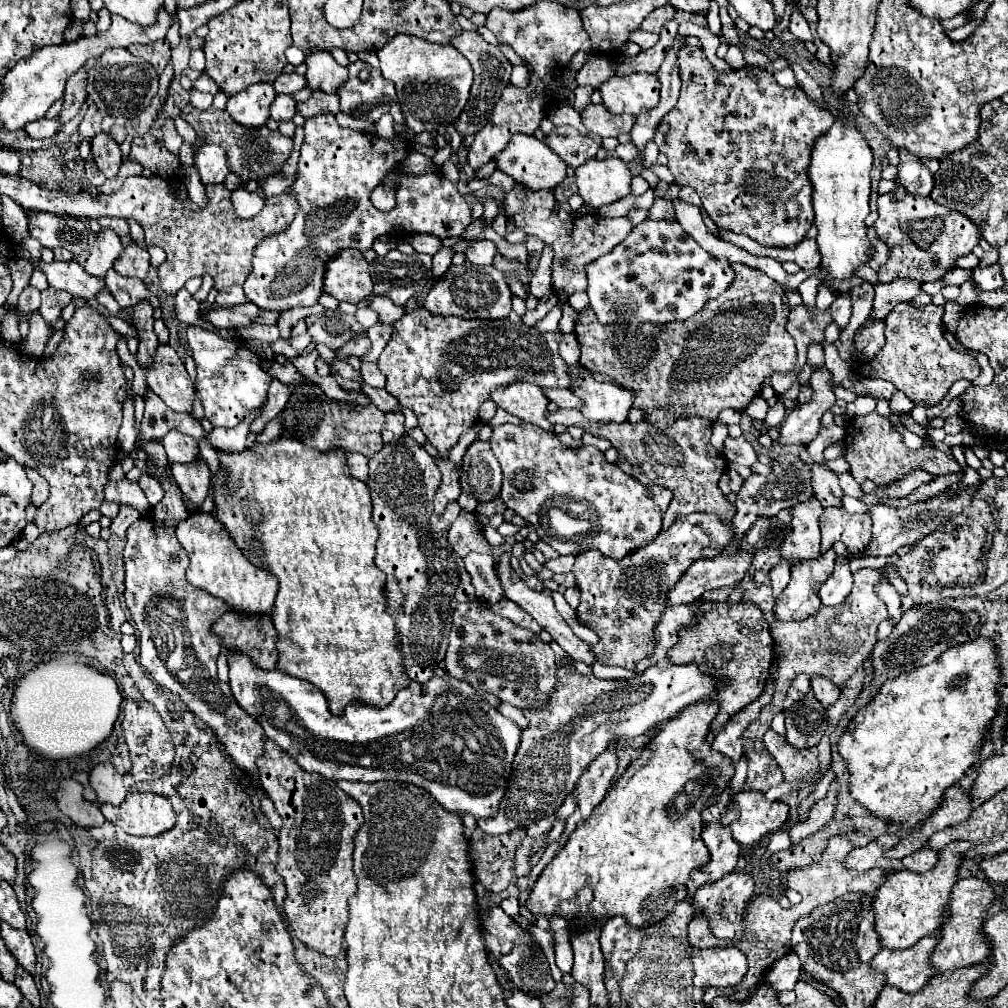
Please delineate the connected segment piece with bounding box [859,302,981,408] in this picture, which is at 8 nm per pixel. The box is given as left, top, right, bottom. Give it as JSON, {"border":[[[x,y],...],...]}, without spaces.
{"border":[[[903,302],[887,316],[885,346],[875,354],[871,362],[861,362],[859,372],[867,378],[881,378],[893,383],[915,405],[938,405],[957,380],[975,380],[979,376],[979,364],[973,356],[955,352],[943,338],[943,306],[927,304],[923,310]]]}

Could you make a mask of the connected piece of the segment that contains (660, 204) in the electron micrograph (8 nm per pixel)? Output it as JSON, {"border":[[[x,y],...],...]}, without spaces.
{"border":[[[657,196],[653,208],[649,210],[649,220],[661,220],[661,218],[675,220],[675,212],[673,212],[673,204],[669,200]]]}

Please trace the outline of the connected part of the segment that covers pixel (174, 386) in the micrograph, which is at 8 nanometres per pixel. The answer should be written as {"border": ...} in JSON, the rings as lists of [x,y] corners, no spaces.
{"border":[[[159,344],[157,354],[153,356],[151,368],[145,368],[145,378],[149,388],[175,412],[193,410],[195,390],[193,382],[177,356],[177,352],[169,344]]]}

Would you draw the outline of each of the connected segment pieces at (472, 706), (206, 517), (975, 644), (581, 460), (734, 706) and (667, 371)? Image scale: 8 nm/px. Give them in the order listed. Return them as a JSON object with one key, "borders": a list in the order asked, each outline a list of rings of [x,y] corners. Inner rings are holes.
{"borders":[[[[229,650],[229,652],[227,652],[227,664],[229,664],[229,686],[231,686],[231,692],[233,692],[235,700],[237,700],[237,704],[239,704],[249,716],[253,716],[253,718],[261,724],[261,728],[265,730],[267,738],[273,740],[277,746],[281,746],[303,770],[307,770],[307,772],[317,772],[317,774],[321,774],[321,776],[327,778],[327,780],[355,780],[355,782],[401,780],[401,782],[411,782],[411,784],[417,784],[417,786],[425,788],[427,792],[431,792],[431,794],[437,798],[437,802],[439,802],[445,810],[449,810],[449,812],[469,812],[469,814],[473,814],[475,818],[489,818],[489,816],[497,814],[499,802],[501,802],[501,798],[503,798],[503,792],[505,792],[507,782],[509,782],[509,776],[511,776],[511,764],[513,764],[513,758],[515,758],[515,754],[517,754],[517,746],[519,746],[519,742],[521,742],[521,728],[519,728],[515,722],[511,722],[509,718],[505,718],[501,712],[497,712],[493,706],[489,706],[489,704],[481,698],[481,694],[479,694],[473,686],[469,686],[469,682],[457,680],[457,678],[453,678],[453,676],[449,676],[449,674],[445,674],[443,678],[435,676],[433,680],[429,680],[429,682],[425,682],[425,684],[413,682],[411,686],[407,686],[405,690],[401,690],[401,692],[395,696],[395,700],[393,700],[387,708],[383,708],[383,710],[377,710],[377,708],[371,708],[371,706],[353,706],[353,704],[351,704],[351,706],[345,708],[345,714],[343,714],[343,716],[333,716],[333,714],[329,712],[329,706],[327,706],[327,700],[325,700],[323,692],[317,690],[313,684],[309,684],[309,682],[305,682],[305,680],[293,678],[293,676],[289,676],[289,674],[277,670],[277,668],[273,668],[271,672],[269,672],[269,670],[261,670],[259,666],[255,666],[255,664],[249,660],[249,656],[241,654],[239,650]]],[[[191,512],[187,520],[177,524],[175,534],[181,546],[187,550],[187,556],[189,556],[187,580],[193,586],[207,590],[209,594],[225,600],[237,612],[247,612],[251,616],[257,616],[257,614],[271,616],[271,608],[277,596],[277,578],[267,570],[253,566],[237,550],[235,542],[229,540],[225,526],[221,526],[221,522],[217,522],[213,514]]],[[[975,638],[967,644],[945,650],[935,662],[921,666],[895,680],[887,680],[877,698],[861,708],[839,740],[839,752],[849,764],[851,796],[875,816],[911,828],[929,818],[949,786],[965,776],[967,768],[979,760],[985,732],[999,708],[999,654],[991,638]]],[[[501,424],[491,434],[491,448],[503,468],[503,486],[499,496],[505,504],[525,520],[533,524],[539,538],[547,542],[559,554],[581,554],[585,550],[599,550],[609,558],[625,558],[635,548],[651,542],[661,532],[661,518],[673,498],[669,488],[663,488],[663,494],[649,492],[639,480],[623,474],[615,464],[609,464],[601,450],[593,446],[565,446],[557,440],[555,434],[549,434],[533,424]],[[559,508],[571,516],[571,528],[551,528],[551,512]]],[[[709,600],[703,604],[701,614],[697,614],[697,622],[693,626],[683,626],[677,634],[679,642],[669,650],[669,660],[673,664],[695,662],[703,672],[731,680],[731,684],[717,694],[721,708],[711,726],[711,732],[715,732],[731,718],[731,712],[737,714],[763,692],[769,678],[769,664],[773,664],[773,636],[769,634],[769,624],[759,606],[751,602]]],[[[741,263],[731,264],[731,267],[736,275],[731,288],[717,300],[709,300],[705,308],[687,322],[669,322],[661,326],[633,326],[627,322],[615,322],[601,326],[593,314],[593,308],[583,308],[575,324],[575,334],[581,346],[581,366],[591,373],[607,374],[627,390],[633,390],[633,408],[643,410],[643,420],[661,430],[671,426],[675,418],[705,416],[713,422],[725,408],[743,412],[759,394],[765,378],[773,372],[791,372],[795,368],[797,352],[793,338],[785,330],[789,306],[783,288],[761,270]]]]}

